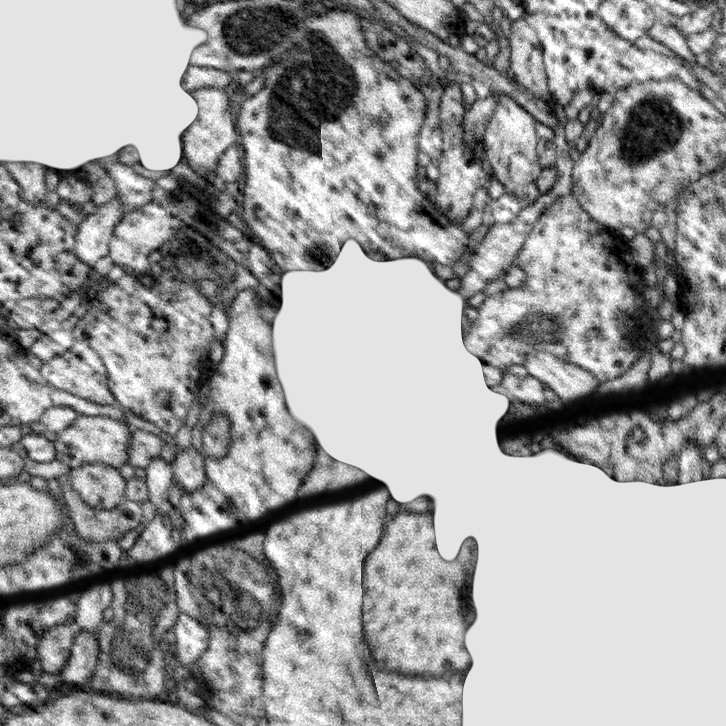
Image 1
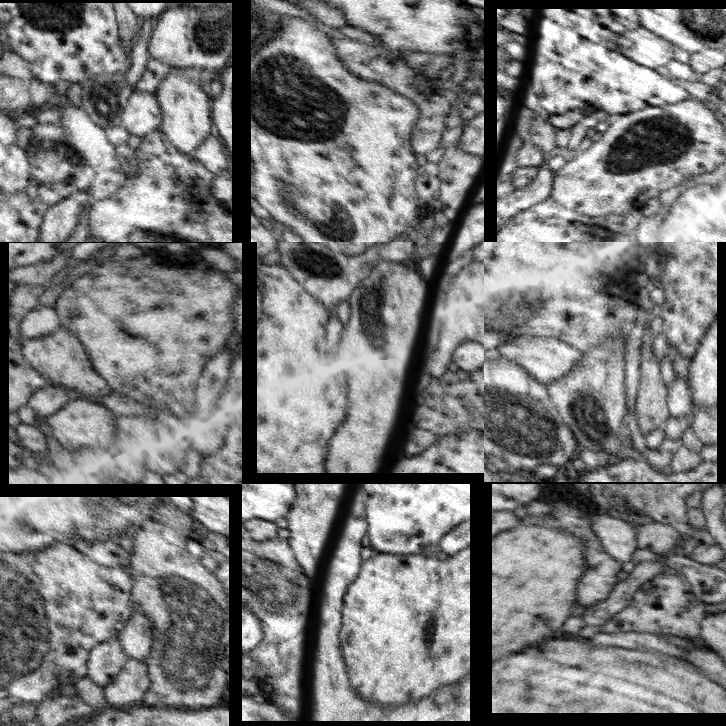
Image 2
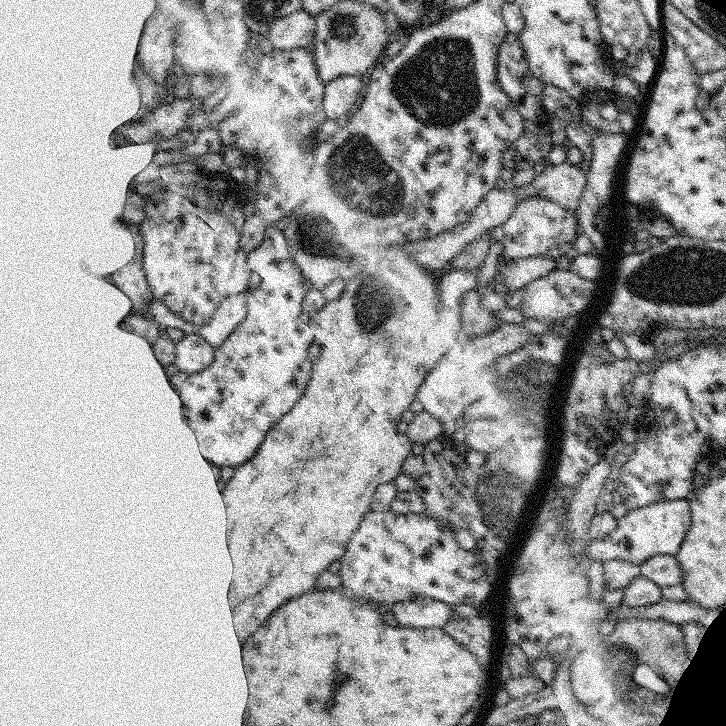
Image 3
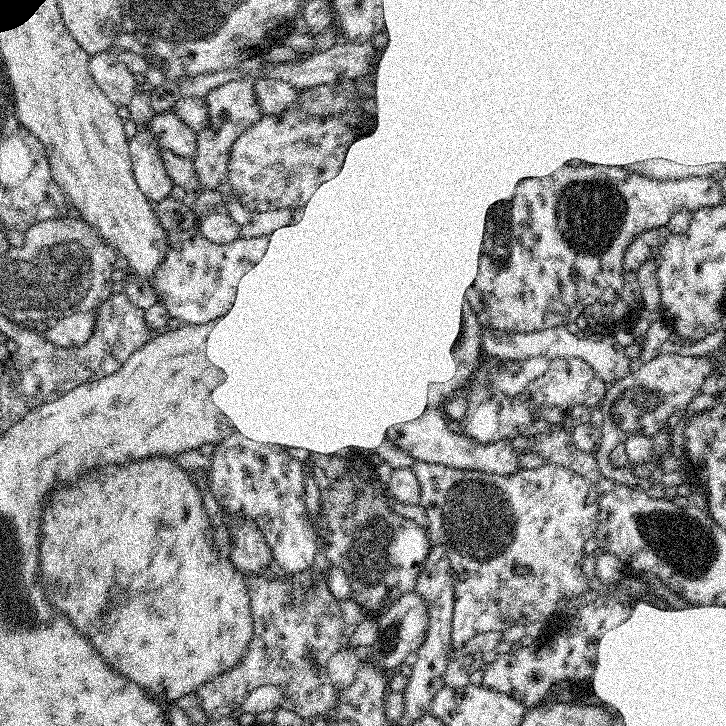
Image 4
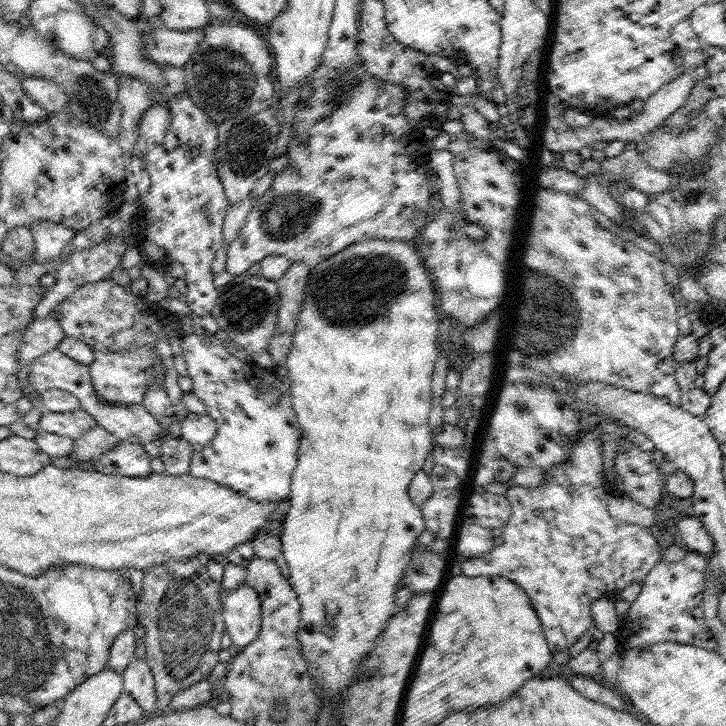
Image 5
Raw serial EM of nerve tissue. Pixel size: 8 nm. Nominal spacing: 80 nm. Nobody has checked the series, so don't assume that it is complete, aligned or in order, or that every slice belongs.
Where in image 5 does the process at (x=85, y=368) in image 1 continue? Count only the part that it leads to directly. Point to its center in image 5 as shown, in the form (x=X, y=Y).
(x=54, y=371)

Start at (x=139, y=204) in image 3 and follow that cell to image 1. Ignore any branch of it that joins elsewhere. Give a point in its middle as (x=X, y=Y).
(x=54, y=345)

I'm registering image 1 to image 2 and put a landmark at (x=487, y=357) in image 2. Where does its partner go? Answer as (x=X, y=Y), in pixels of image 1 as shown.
(x=526, y=376)

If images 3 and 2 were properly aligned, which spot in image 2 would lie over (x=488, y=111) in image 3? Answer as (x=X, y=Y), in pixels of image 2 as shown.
(x=364, y=106)

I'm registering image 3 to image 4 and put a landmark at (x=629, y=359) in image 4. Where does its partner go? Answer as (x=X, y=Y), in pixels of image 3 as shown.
(x=573, y=170)

